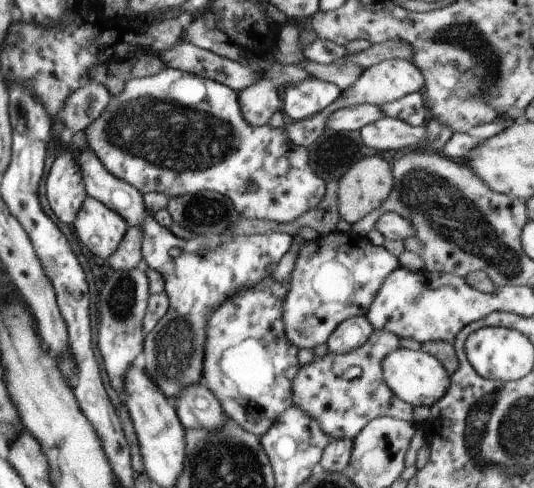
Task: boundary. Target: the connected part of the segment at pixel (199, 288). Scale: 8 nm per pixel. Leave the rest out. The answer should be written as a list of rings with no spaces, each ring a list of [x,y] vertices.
[[[91,152],[78,153],[81,162],[85,192],[117,211],[128,225],[140,227],[142,243],[140,251],[143,266],[162,276],[163,292],[168,300],[166,313],[158,319],[152,331],[146,334],[145,364],[142,369],[157,383],[170,401],[178,397],[182,389],[198,384],[204,370],[205,327],[209,314],[218,305],[243,288],[257,287],[268,276],[268,267],[276,265],[289,251],[293,243],[290,231],[275,227],[268,234],[230,236],[228,234],[178,238],[170,233],[146,209],[145,199],[139,190],[114,177]]]

